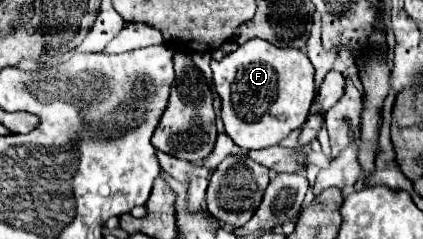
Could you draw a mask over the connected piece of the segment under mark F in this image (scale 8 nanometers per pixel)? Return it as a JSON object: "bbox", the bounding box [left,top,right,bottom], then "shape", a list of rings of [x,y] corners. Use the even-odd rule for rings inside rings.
{"bbox":[210,39,316,149],"shape":[[[250,39],[224,59],[212,59],[210,67],[222,97],[224,129],[242,149],[276,145],[306,121],[316,89],[314,67],[300,49],[280,49],[264,39]]]}

